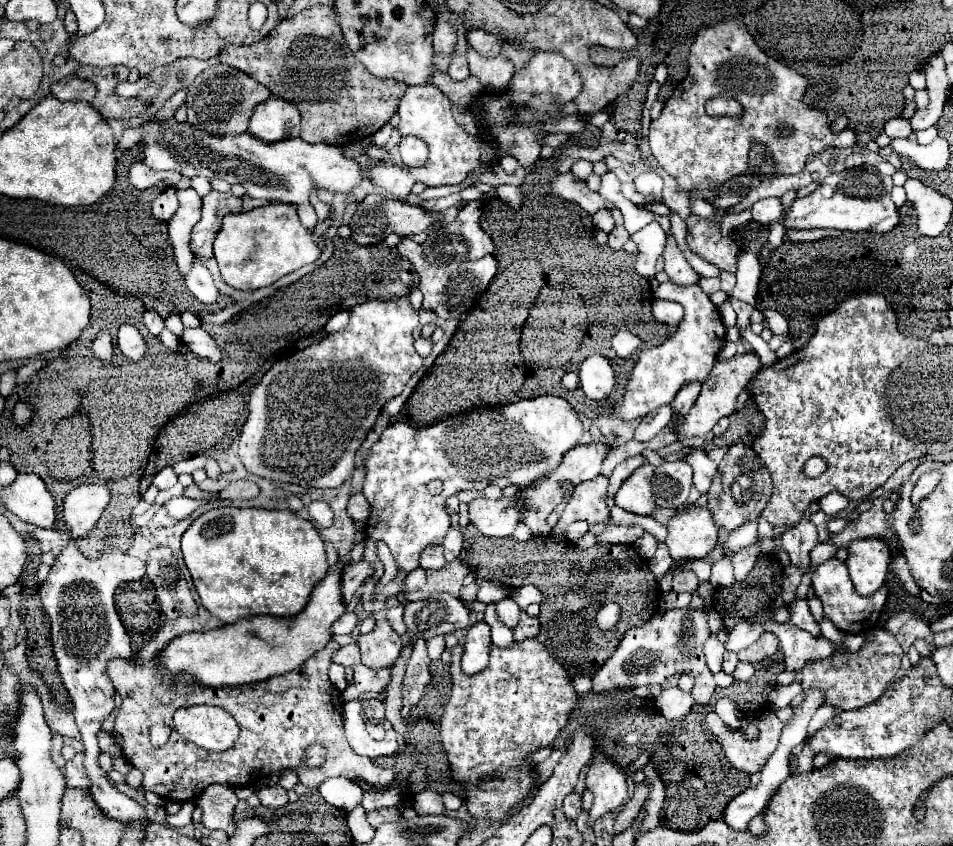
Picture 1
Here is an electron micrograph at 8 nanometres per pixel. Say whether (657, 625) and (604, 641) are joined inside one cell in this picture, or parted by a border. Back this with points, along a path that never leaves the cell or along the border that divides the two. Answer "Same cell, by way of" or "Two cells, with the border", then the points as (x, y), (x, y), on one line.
Two cells, with the border (593, 675), (616, 651), (617, 645), (620, 645), (622, 638), (630, 628), (643, 626), (653, 615), (659, 612)

